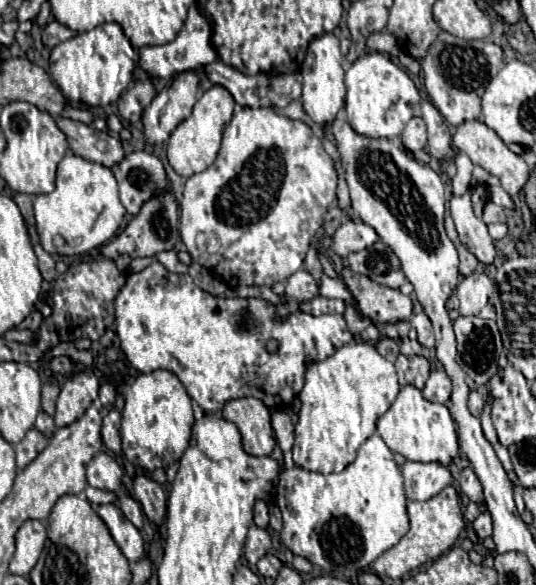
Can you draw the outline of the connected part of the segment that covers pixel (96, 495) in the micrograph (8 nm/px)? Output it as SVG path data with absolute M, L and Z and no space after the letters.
M88 486L88 488L84 490L84 494L86 494L86 498L88 498L92 504L108 504L108 502L116 500L116 492L114 492L114 494L112 494L112 492L102 492L102 490L96 490L96 488L92 488L92 486Z

